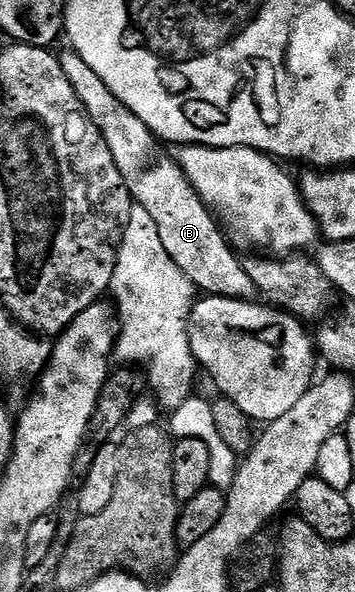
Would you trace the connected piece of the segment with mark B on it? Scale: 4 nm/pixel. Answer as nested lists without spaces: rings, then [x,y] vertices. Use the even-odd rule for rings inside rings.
[[[60,53],[58,60],[69,84],[73,84],[73,92],[77,92],[77,100],[81,100],[89,120],[93,120],[109,152],[113,152],[117,172],[121,172],[134,205],[145,208],[153,224],[157,224],[159,239],[173,264],[177,264],[177,268],[181,268],[183,275],[194,284],[196,291],[204,295],[254,299],[257,291],[253,280],[249,280],[249,272],[245,272],[241,258],[234,254],[236,251],[228,235],[221,229],[216,215],[199,199],[198,192],[193,189],[178,163],[172,157],[163,159],[164,147],[160,139],[130,108],[121,104],[113,92],[109,92],[105,80],[101,80],[101,76],[97,76],[97,72],[93,72],[93,68],[89,68],[79,54],[66,53]]]

